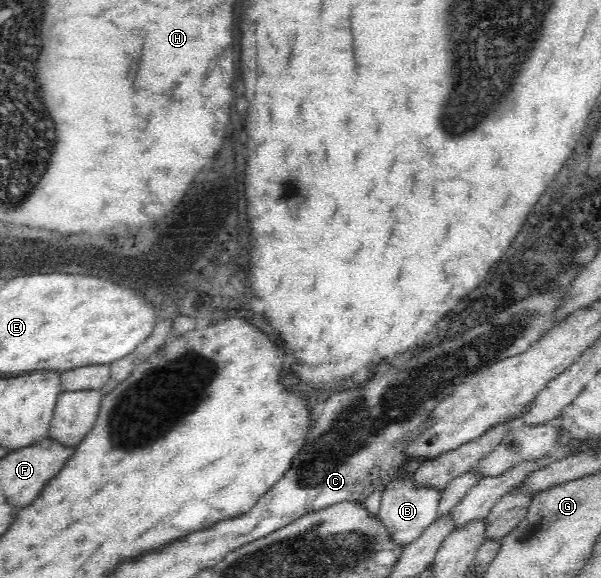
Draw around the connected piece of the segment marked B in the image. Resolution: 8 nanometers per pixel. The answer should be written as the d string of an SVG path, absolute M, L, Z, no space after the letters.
M408 457L397 459L393 463L393 471L399 472L399 475L381 487L378 511L378 517L386 527L388 534L391 535L390 539L405 546L417 539L437 519L438 507L443 493L443 490L439 488L424 487L420 483L414 483L410 479L413 472L406 470L407 465L411 467Z

